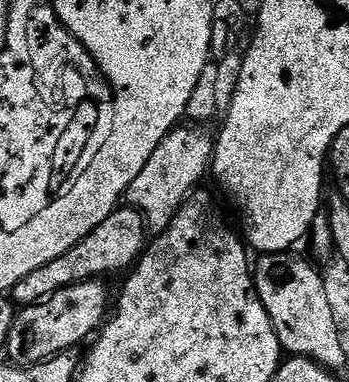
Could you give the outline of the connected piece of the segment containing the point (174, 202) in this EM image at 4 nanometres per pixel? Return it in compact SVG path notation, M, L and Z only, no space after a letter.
M181 125L170 131L159 145L159 149L151 153L151 161L143 165L143 173L139 173L139 177L135 177L135 181L131 181L125 191L124 202L145 218L146 228L153 233L160 233L169 228L185 200L202 186L201 178L210 174L213 165L214 136L209 136L204 131L204 126L185 126Z

